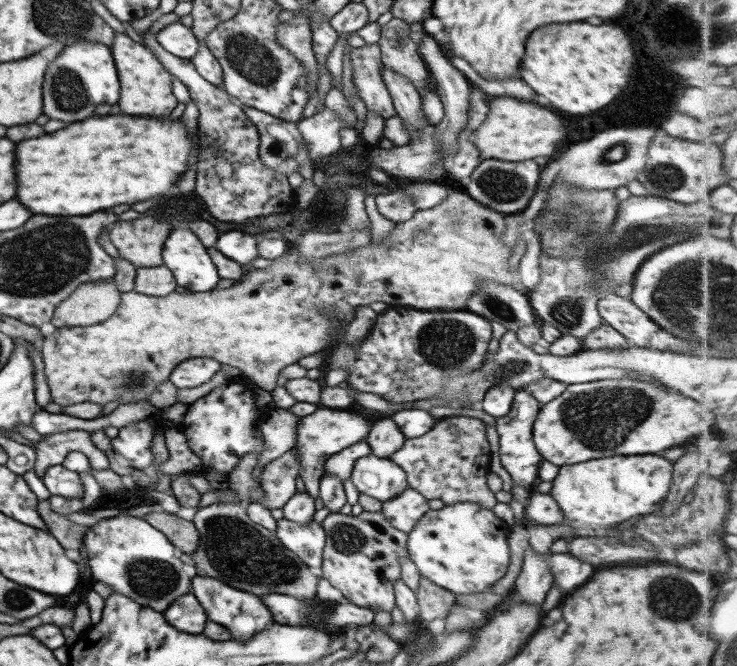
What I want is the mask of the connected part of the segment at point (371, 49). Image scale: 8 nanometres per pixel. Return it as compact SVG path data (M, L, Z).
M376 44L352 47L350 51L353 83L369 114L384 119L397 114L392 97L383 82L381 48Z

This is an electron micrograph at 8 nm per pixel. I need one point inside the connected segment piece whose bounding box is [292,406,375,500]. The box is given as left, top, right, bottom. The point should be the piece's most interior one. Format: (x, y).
(320, 435)

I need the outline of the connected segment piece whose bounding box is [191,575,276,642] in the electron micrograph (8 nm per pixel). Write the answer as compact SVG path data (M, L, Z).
M195 575L191 580L191 592L200 602L202 609L206 611L209 620L225 626L232 633L234 640L247 641L268 625L276 623L261 597L253 592L234 588L223 580L211 576Z

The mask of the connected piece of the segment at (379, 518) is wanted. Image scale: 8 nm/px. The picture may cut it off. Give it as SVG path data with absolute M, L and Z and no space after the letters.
M366 512L357 516L330 513L322 524L326 534L323 550L323 577L350 603L376 611L391 612L395 607L394 583L400 579L398 556L409 557L408 533L394 528L381 512Z

